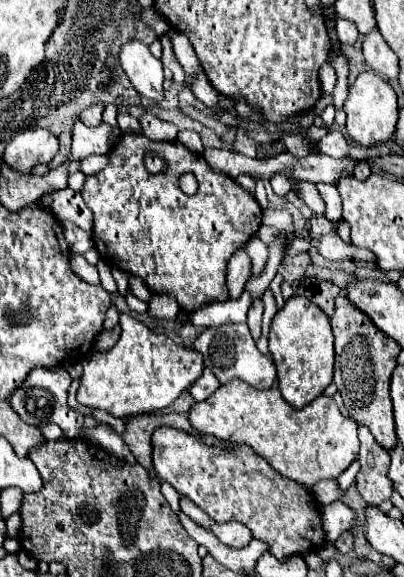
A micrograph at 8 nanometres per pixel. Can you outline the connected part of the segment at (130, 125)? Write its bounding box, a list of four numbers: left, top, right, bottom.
[119,113,141,133]

